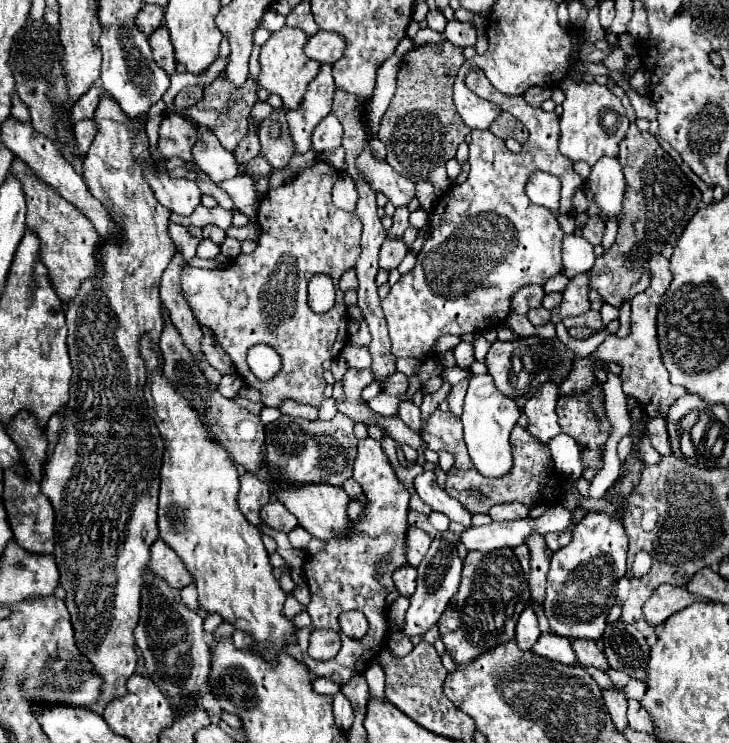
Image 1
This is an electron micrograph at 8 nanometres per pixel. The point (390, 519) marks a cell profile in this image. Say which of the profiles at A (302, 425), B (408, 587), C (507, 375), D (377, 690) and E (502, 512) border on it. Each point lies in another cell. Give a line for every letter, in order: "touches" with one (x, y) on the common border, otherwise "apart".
A: touches (355, 458)
B: touches (394, 573)
C: apart
D: touches (368, 665)
E: apart

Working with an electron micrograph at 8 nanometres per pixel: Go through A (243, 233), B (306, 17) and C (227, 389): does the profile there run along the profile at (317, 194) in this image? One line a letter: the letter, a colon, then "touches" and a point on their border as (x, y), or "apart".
A: touches (259, 231)
B: apart
C: touches (241, 376)

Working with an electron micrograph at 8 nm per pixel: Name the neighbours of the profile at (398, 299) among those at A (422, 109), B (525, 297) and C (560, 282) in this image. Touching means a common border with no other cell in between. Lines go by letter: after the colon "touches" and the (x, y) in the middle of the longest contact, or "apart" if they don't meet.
A: touches (445, 191)
B: touches (519, 287)
C: touches (550, 278)

